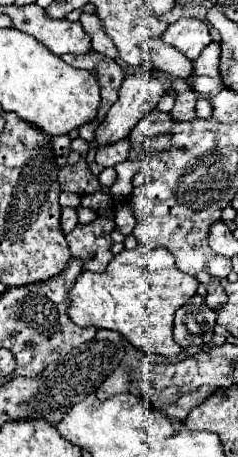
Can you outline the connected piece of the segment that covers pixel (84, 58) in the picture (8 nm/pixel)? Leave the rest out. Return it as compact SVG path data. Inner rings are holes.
M97 51L87 53L87 55L61 55L61 59L67 65L91 71L97 77L99 87L101 87L101 105L99 105L97 119L105 117L109 107L117 101L119 87L121 87L121 83L125 79L123 69L117 65L117 61L105 57L105 55L97 53Z

